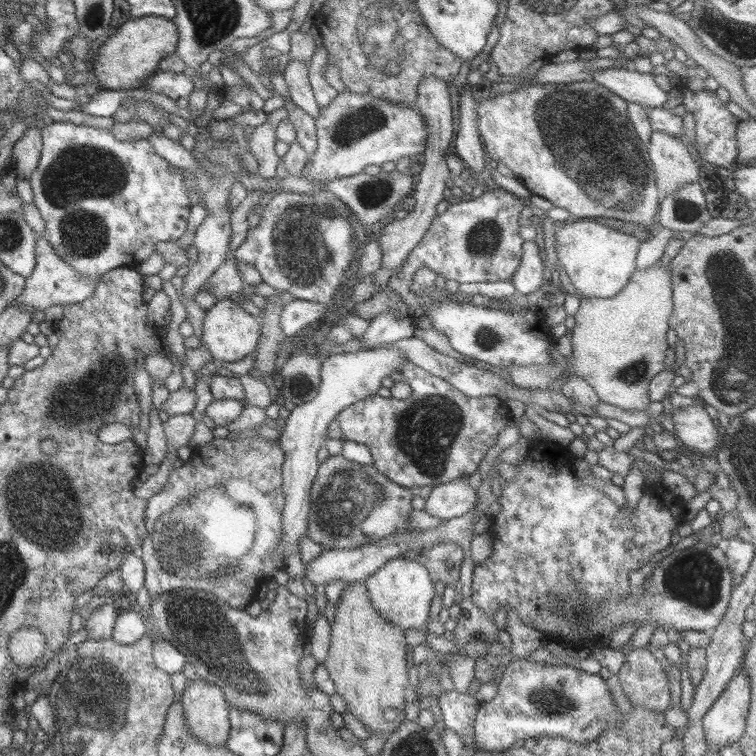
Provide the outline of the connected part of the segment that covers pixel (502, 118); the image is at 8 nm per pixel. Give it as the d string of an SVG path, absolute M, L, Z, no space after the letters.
M577 81L567 84L540 84L540 85L523 85L515 88L509 93L504 93L493 98L486 95L480 95L480 100L476 99L475 103L475 129L479 134L479 140L486 154L486 159L495 161L496 164L503 164L513 174L514 178L519 181L530 194L541 196L543 200L551 202L555 208L563 208L567 210L569 219L594 219L597 216L603 218L615 218L615 220L623 220L629 224L641 224L641 226L649 226L653 224L653 217L657 218L657 207L659 206L659 192L655 186L654 174L651 170L648 159L648 151L646 145L643 144L632 125L630 124L627 114L625 101L621 100L616 94L599 86L595 81Z

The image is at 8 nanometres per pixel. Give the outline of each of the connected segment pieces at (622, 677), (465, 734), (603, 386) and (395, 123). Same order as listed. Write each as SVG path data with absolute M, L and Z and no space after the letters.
M647 648L633 649L624 655L616 673L623 694L630 704L663 714L669 704L665 670Z
M444 691L436 698L443 718L443 724L447 730L459 736L463 744L463 752L473 748L477 752L478 748L473 741L473 719L480 704L471 695L461 694L457 691Z
M661 261L645 269L634 269L629 280L611 298L580 297L579 308L573 316L575 325L570 330L571 354L565 357L565 366L552 362L546 366L507 367L505 374L514 388L547 389L564 378L583 380L597 396L598 402L627 410L645 411L649 406L647 386L650 379L664 367L668 345L665 334L672 312L670 270Z
M353 91L338 92L331 101L319 109L315 118L316 147L303 165L299 177L323 183L331 178L345 178L361 173L365 166L380 166L384 162L396 162L398 158L422 153L425 148L426 125L419 111L403 104L369 98L369 95L355 94Z

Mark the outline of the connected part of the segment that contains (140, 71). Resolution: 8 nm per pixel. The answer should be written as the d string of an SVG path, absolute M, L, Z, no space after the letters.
M145 16L129 18L99 42L91 72L99 90L141 89L141 82L158 71L159 61L174 52L179 36L169 18Z

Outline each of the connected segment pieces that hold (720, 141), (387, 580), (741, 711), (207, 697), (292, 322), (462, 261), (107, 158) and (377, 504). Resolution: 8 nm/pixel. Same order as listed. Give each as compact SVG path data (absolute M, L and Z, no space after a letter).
M685 88L682 93L681 104L685 112L691 112L695 121L695 129L690 135L695 140L695 148L700 160L709 162L713 166L729 166L733 160L736 160L738 154L735 144L736 127L739 125L737 118L725 108L724 103L717 99L714 91L705 89L690 91Z
M403 556L387 560L363 583L365 583L371 606L379 613L381 618L389 621L402 631L405 628L415 628L417 630L427 628L426 618L428 617L431 600L435 596L435 590L433 589L432 578L429 577L427 569L421 563Z
M740 666L700 720L706 748L717 752L719 747L737 742L743 734L748 702L747 673Z
M195 678L186 681L180 696L181 715L189 733L205 745L225 746L229 708L219 687Z
M306 300L285 303L278 317L278 328L283 337L293 337L313 323L320 323L326 306Z
M494 186L471 200L450 200L446 210L433 217L421 240L401 263L399 272L391 275L384 286L401 298L409 312L415 300L411 290L413 273L421 267L458 284L510 280L522 251L519 212L525 202Z
M53 122L49 126L44 126L40 130L40 137L41 150L39 153L39 162L28 178L33 194L33 206L39 211L45 225L45 231L41 236L47 239L55 254L63 262L69 263L73 267L75 273L97 280L101 277L101 273L109 272L109 270L116 269L117 267L135 269L142 260L145 260L145 258L155 251L155 246L159 242L175 242L185 232L186 218L190 204L185 194L181 169L171 166L162 157L159 150L151 149L151 144L149 144L146 138L121 142L120 139L116 139L108 130L84 125L75 126L75 124L67 122Z
M329 456L318 464L310 490L309 514L305 532L307 538L321 549L360 547L381 537L417 530L407 528L413 494L393 484L372 466L360 466L339 456Z

